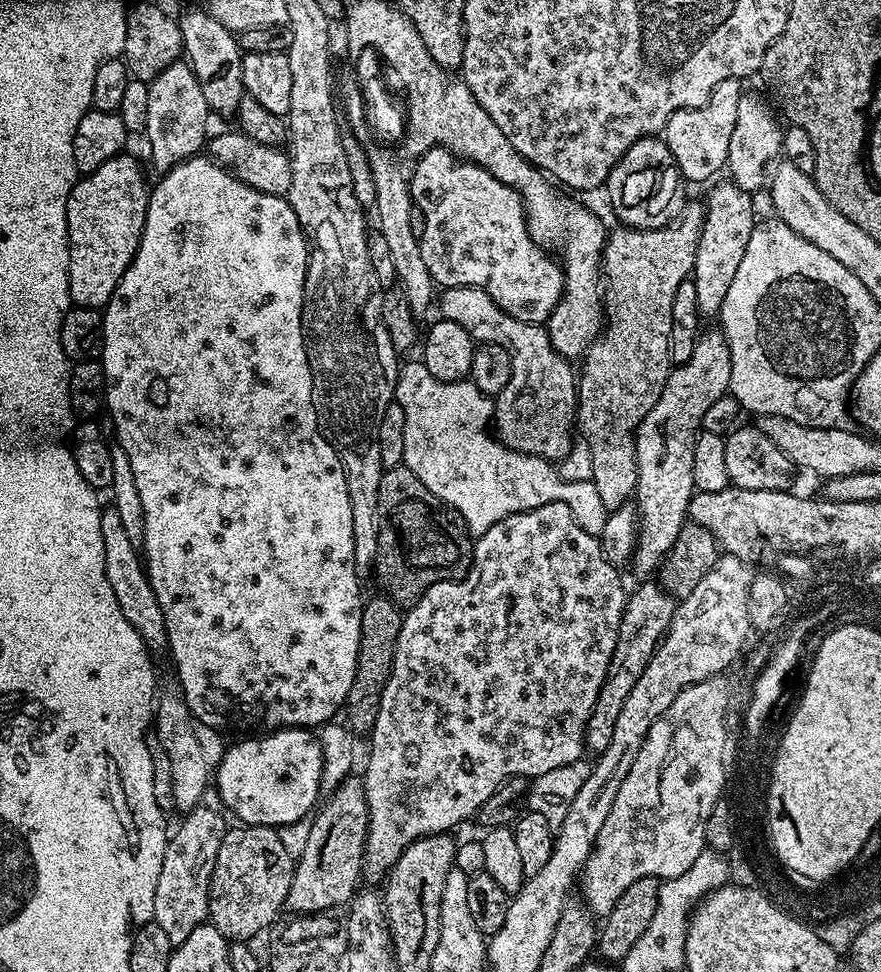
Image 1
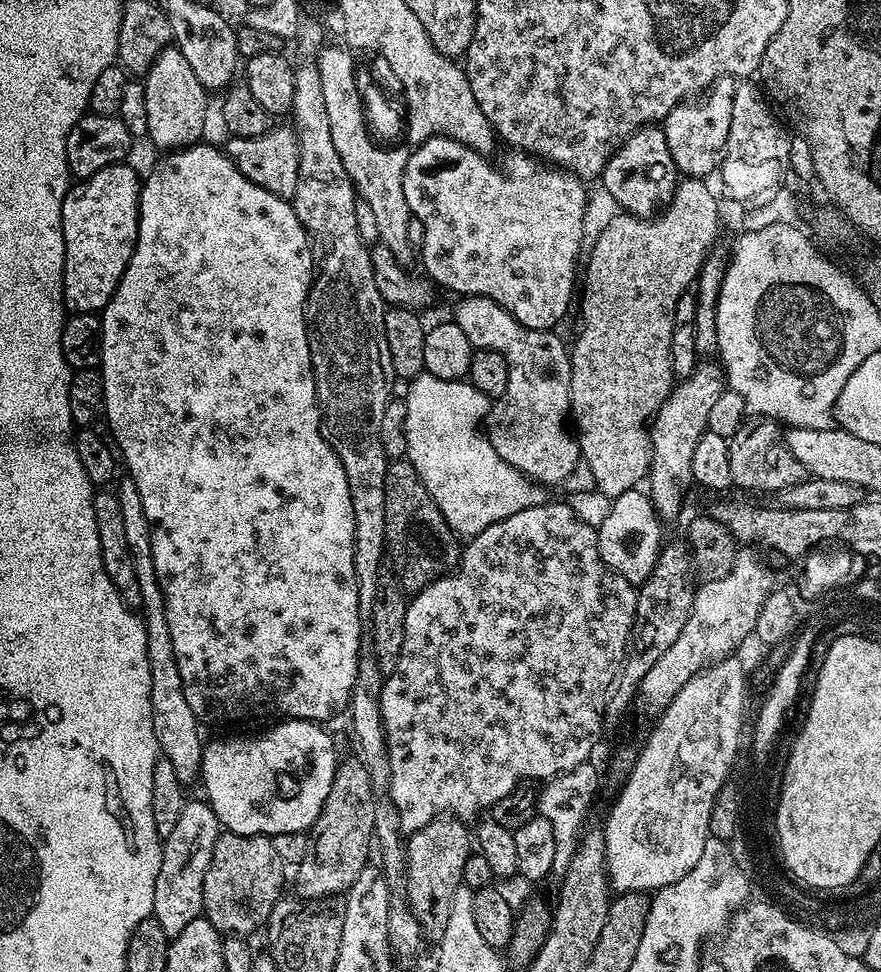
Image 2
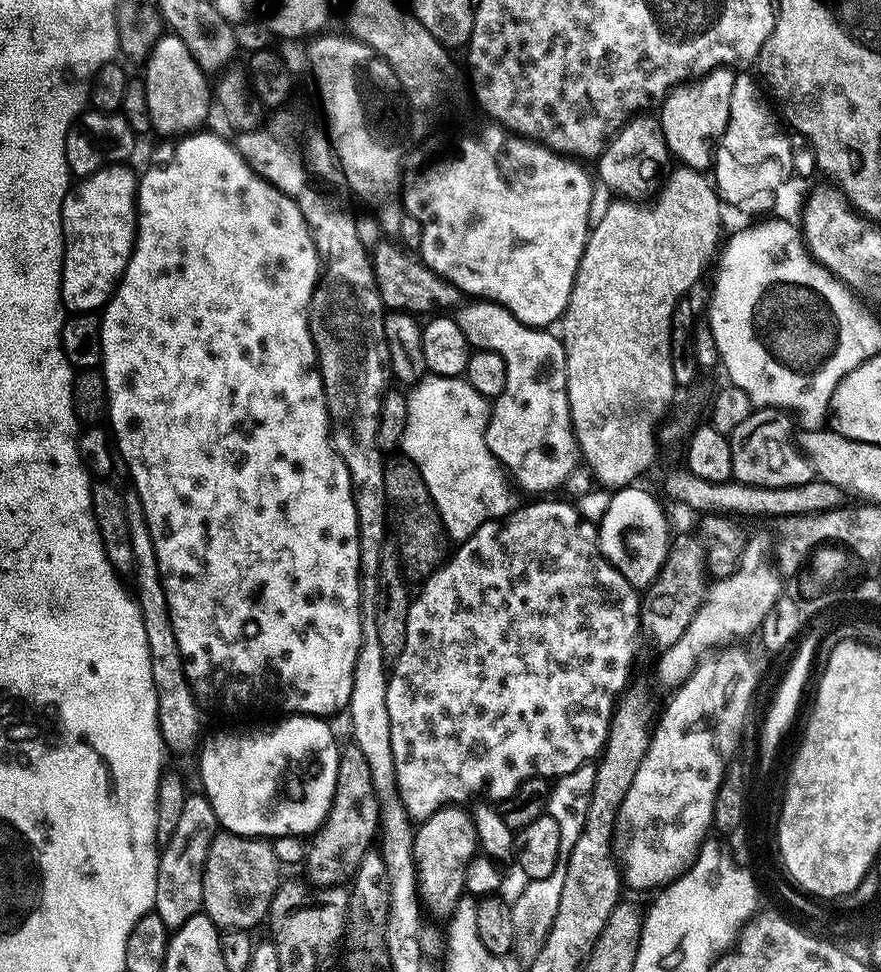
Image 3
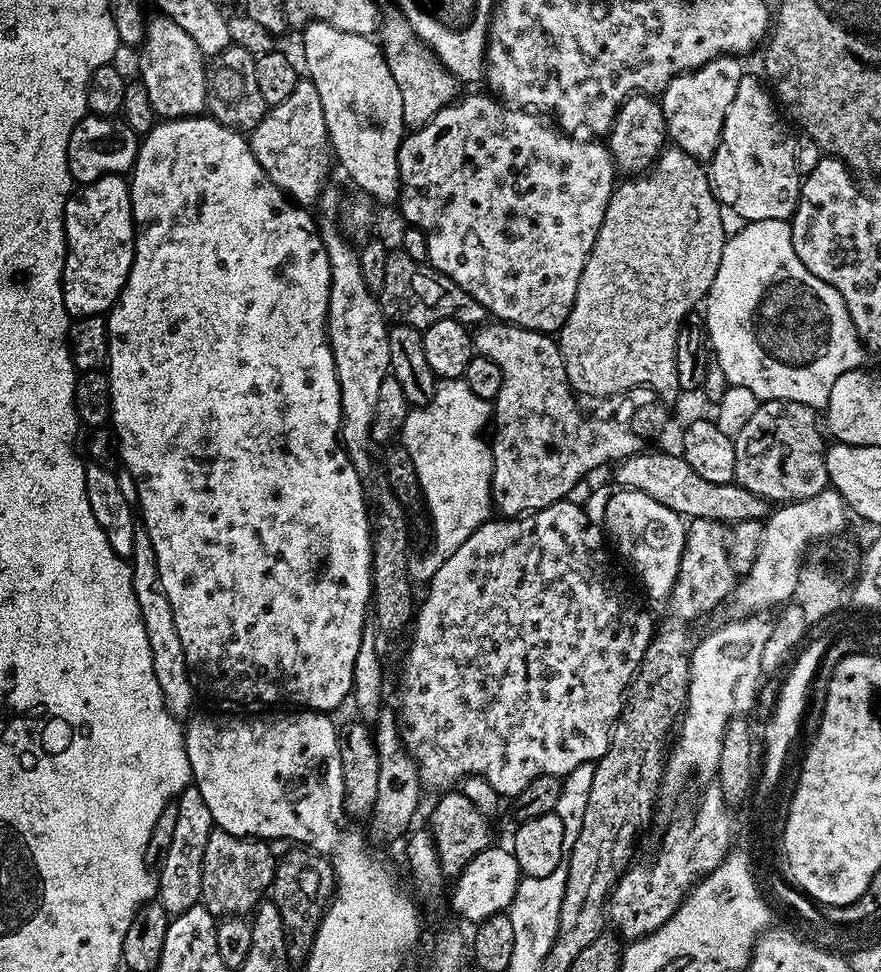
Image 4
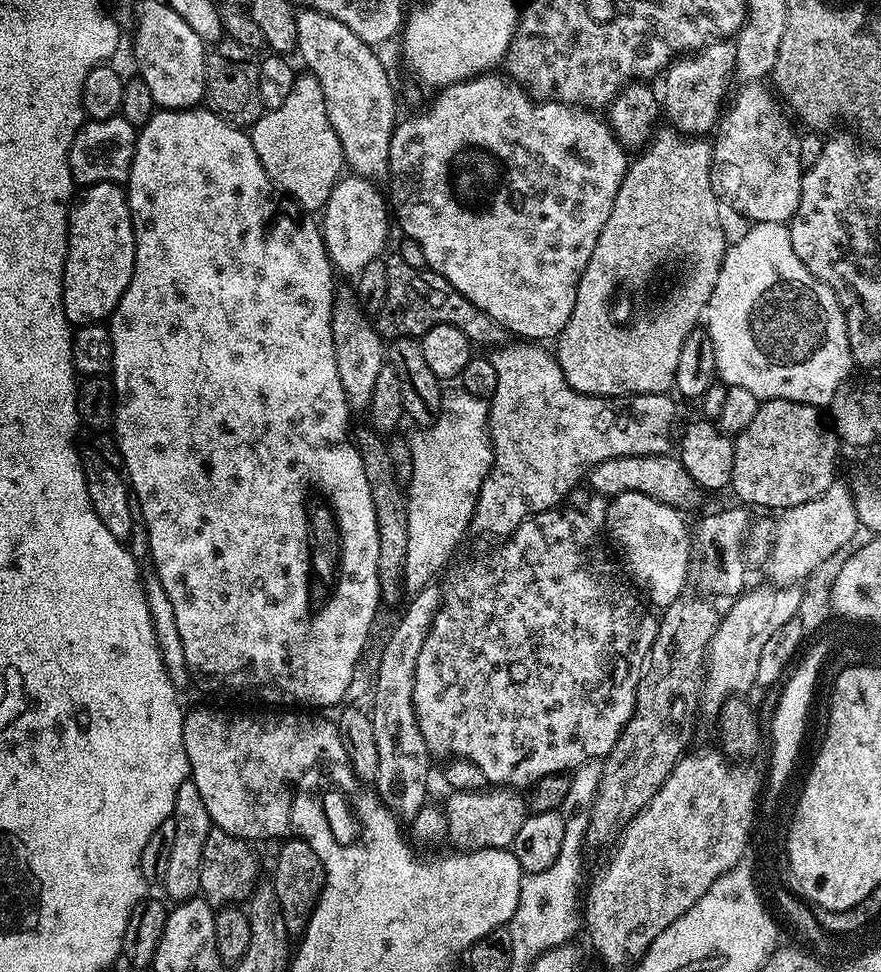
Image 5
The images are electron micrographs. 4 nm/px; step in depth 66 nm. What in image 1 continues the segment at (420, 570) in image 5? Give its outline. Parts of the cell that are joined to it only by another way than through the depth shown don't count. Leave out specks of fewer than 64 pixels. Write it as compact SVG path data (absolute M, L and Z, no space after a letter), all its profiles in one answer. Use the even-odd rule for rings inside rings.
M419 359L412 360L405 368L403 365L399 369L394 400L404 410L403 467L414 470L422 486L426 486L430 494L442 498L442 502L463 520L473 537L490 530L490 526L502 522L507 516L529 512L550 502L568 504L576 515L583 515L587 481L563 480L559 471L541 456L527 456L525 452L515 452L513 448L501 444L490 431L490 421L494 416L493 401L483 396L467 379L444 384L434 378Z

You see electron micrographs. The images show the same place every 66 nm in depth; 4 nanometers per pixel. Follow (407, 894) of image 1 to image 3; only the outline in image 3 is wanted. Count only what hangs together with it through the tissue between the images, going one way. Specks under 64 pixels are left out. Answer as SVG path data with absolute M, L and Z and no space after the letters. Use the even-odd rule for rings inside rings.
M445 806L419 821L412 837L412 852L416 855L418 892L432 904L441 917L448 917L465 895L466 874L478 852L476 831L471 811L464 806Z

